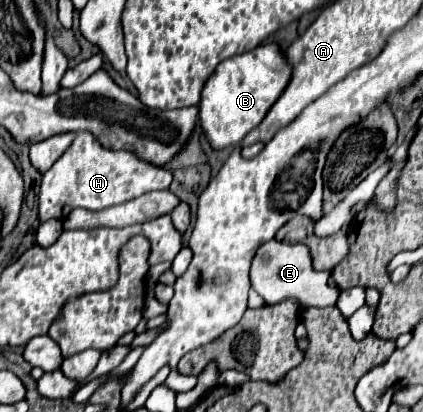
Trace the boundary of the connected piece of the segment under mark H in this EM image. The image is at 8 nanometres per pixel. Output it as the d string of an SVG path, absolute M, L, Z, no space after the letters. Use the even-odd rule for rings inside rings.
M79 132L77 136L53 136L49 140L33 144L29 148L29 158L41 174L45 172L39 186L39 222L51 218L63 220L67 218L67 212L75 208L87 208L97 212L115 204L123 204L153 190L167 190L173 180L167 168L151 166L131 152L111 152L107 148L101 148L89 132Z

